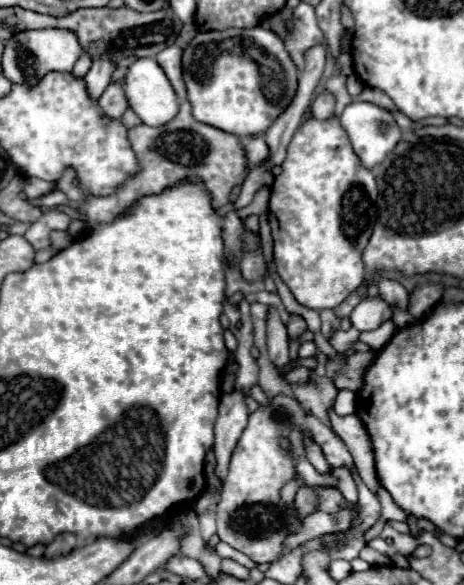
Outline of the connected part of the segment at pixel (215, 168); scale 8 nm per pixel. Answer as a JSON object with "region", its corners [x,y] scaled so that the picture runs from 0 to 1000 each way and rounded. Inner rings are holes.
{"region":[[[401,173],[388,179],[384,197],[349,217],[323,217],[302,210],[276,221],[276,241],[297,268],[302,292],[276,303],[259,320],[250,320],[246,330],[224,337],[203,337],[198,330],[177,326],[172,320],[155,320],[142,306],[129,306],[121,316],[147,337],[151,354],[177,361],[194,381],[233,381],[250,374],[250,368],[263,368],[293,340],[345,330],[353,320],[366,320],[397,303],[431,303],[444,313],[448,326],[457,330],[457,350],[466,357],[487,350],[496,323],[522,313],[534,299],[522,241],[500,227],[422,207],[409,186],[414,186],[409,176]]]}

